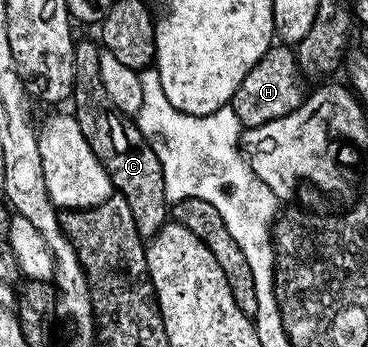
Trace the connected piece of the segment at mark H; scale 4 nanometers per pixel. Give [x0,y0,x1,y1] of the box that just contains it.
[232,43,304,129]

